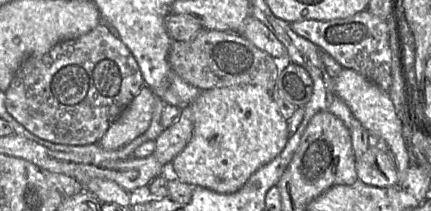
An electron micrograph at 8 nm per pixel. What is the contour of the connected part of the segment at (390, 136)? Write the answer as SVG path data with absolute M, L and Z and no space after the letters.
M344 67L337 77L334 78L334 89L362 126L369 133L376 134L386 141L389 150L396 157L398 184L401 183L409 167L409 154L402 136L402 124L395 112L389 93L360 73Z

